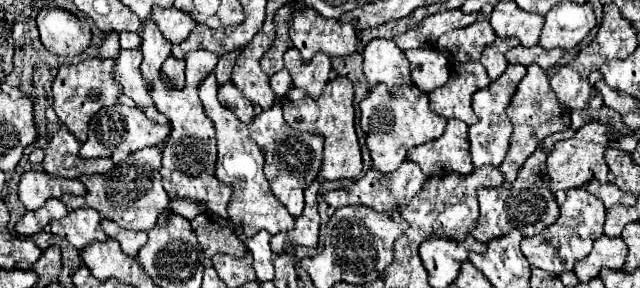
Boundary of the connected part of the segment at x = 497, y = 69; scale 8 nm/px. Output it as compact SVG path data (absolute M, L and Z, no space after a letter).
M510 37L510 39L496 39L496 43L488 45L484 51L482 51L482 57L480 57L480 63L486 67L486 73L490 75L490 79L498 79L504 71L506 71L506 57L504 53L512 47L516 47L520 41L516 37Z

